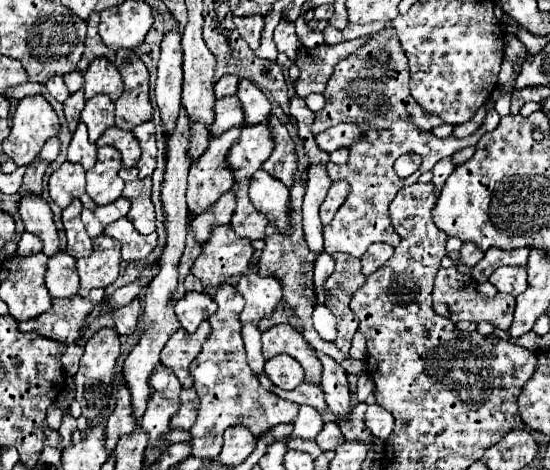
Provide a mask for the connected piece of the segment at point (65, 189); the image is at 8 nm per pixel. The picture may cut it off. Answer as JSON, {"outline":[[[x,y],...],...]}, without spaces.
{"outline":[[[63,163],[49,177],[49,195],[51,199],[65,209],[73,199],[81,199],[87,209],[95,209],[97,205],[85,193],[85,169],[77,163]]]}

